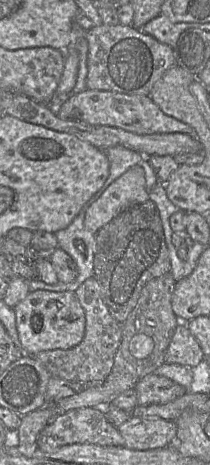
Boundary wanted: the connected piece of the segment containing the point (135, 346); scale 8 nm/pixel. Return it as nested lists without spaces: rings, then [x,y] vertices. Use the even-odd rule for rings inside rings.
[[[169,272],[145,284],[134,309],[122,324],[122,339],[110,374],[101,382],[86,384],[86,388],[78,394],[49,401],[55,403],[55,416],[76,408],[106,406],[120,393],[135,389],[139,380],[153,374],[165,363],[166,351],[178,325],[171,306],[175,283]]]

